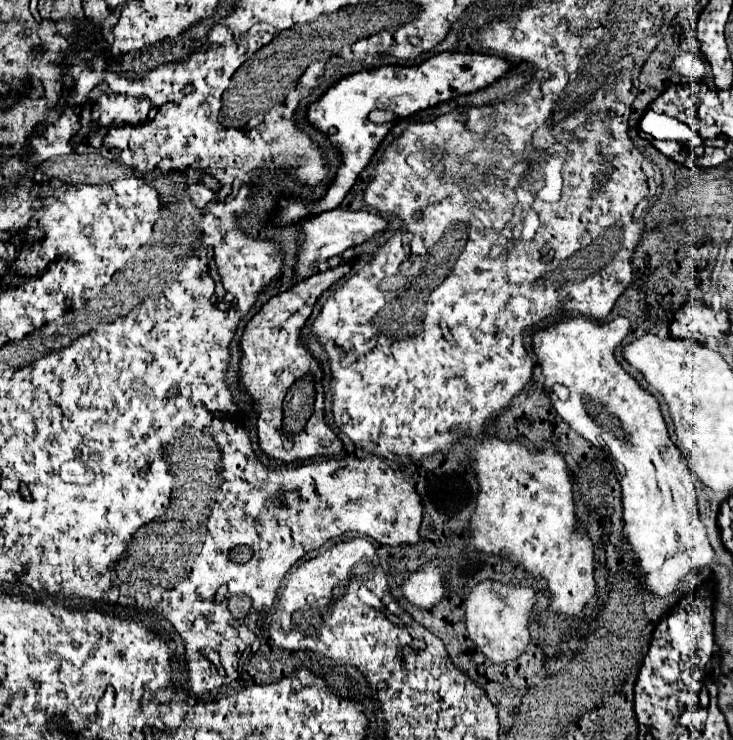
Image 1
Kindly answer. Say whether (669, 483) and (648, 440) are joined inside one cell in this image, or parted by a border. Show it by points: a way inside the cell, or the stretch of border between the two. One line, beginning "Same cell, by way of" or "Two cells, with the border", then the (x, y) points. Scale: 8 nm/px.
Same cell, by way of (664, 470)

